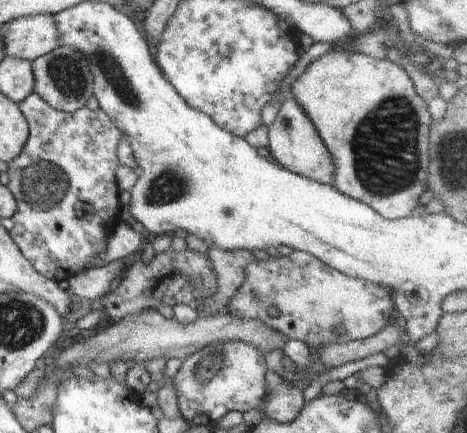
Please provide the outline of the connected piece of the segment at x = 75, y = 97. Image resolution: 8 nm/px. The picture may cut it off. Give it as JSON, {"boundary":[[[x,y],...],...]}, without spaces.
{"boundary":[[[64,45],[31,61],[36,94],[52,108],[72,114],[93,95],[93,74],[89,60],[79,50]]]}

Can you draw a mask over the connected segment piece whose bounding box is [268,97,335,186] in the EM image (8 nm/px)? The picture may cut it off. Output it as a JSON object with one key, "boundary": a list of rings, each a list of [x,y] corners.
{"boundary":[[[294,97],[288,98],[285,103],[280,105],[274,122],[269,126],[268,138],[269,151],[280,166],[308,179],[333,186],[335,181],[333,158],[320,138],[314,123]]]}

